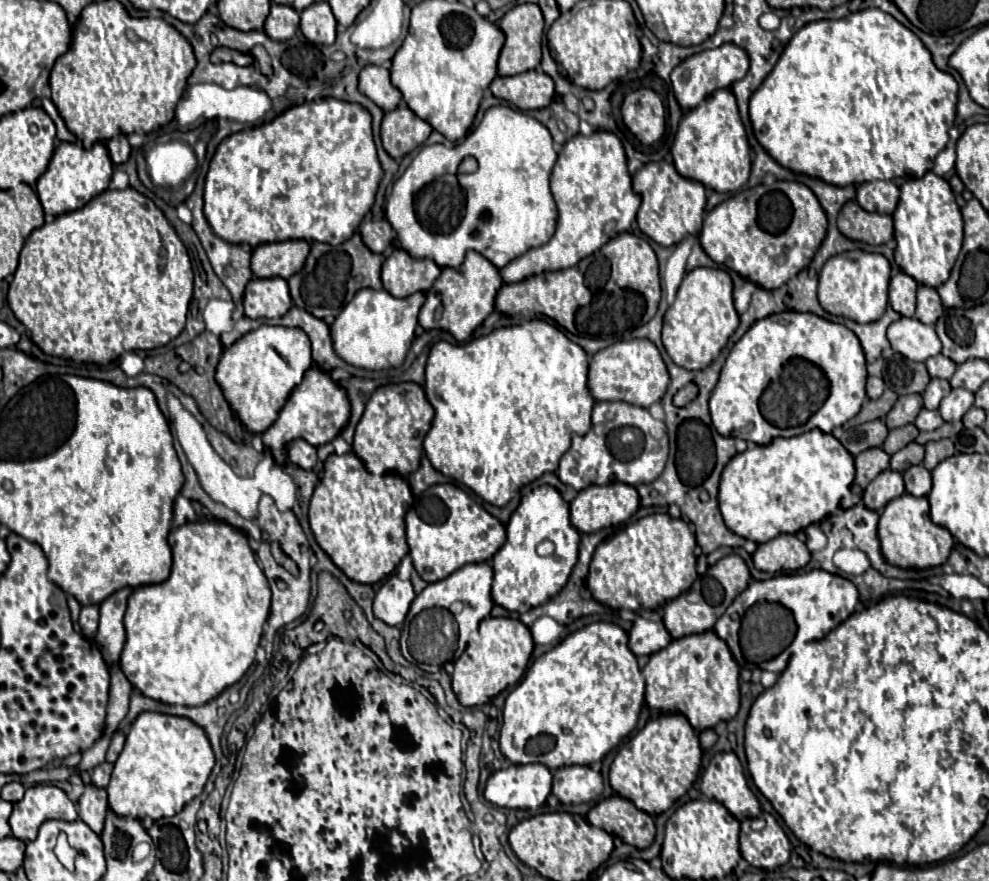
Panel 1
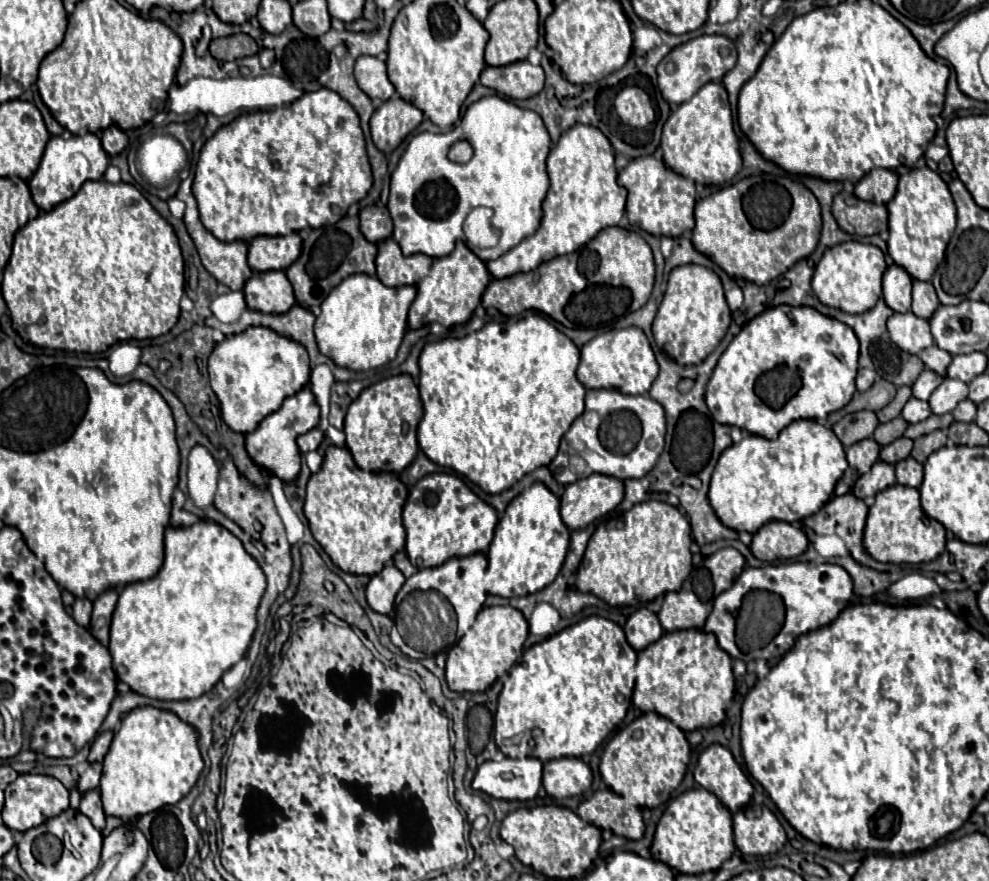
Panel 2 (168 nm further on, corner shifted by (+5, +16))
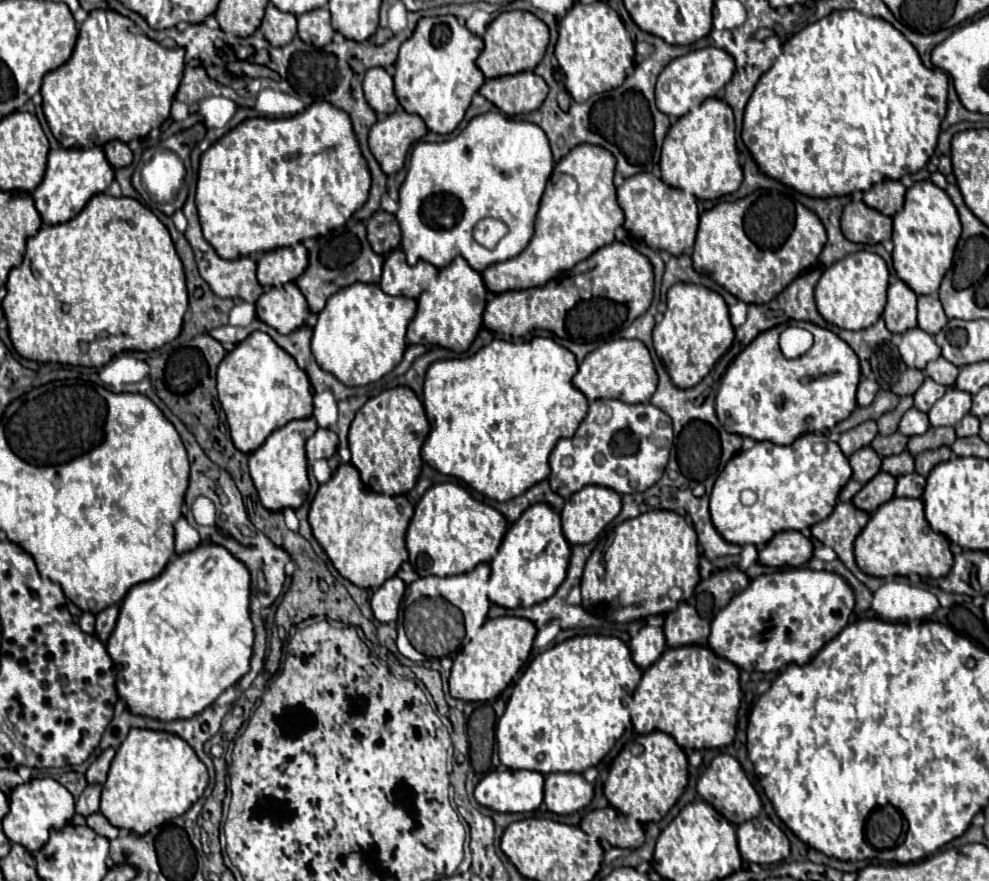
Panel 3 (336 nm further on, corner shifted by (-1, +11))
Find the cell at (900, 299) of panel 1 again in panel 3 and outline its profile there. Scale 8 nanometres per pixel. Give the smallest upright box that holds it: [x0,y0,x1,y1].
[883,281,917,335]

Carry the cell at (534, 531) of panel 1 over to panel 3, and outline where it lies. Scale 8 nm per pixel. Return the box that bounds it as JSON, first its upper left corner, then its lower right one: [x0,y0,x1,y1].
[489,503,571,609]

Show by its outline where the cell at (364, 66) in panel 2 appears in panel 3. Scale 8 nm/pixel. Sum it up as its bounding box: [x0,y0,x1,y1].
[363,67,399,117]

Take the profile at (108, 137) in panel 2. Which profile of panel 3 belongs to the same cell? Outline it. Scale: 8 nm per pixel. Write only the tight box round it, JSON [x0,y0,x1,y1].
[103,141,133,169]

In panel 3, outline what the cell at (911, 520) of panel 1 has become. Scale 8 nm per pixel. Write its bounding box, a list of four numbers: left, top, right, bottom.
[853,497,953,579]

